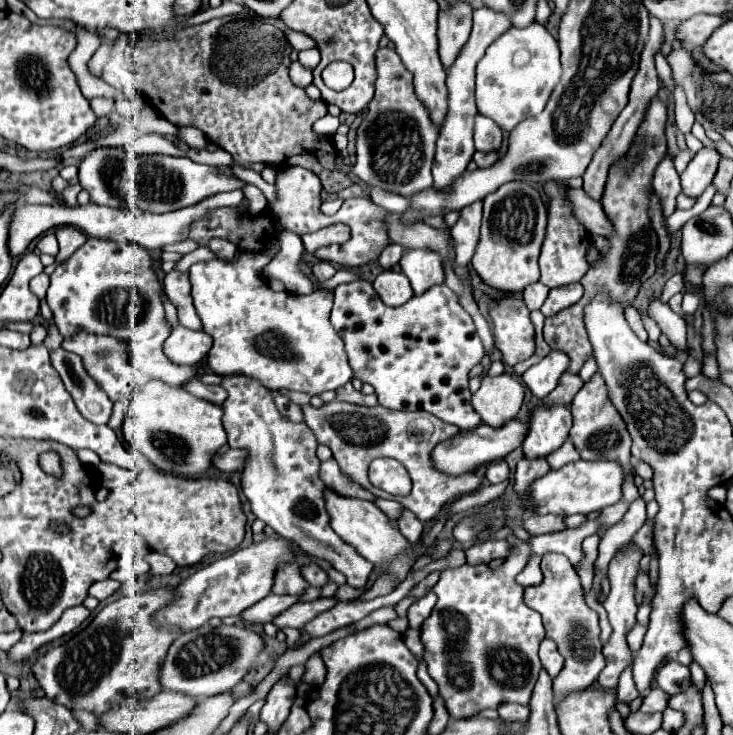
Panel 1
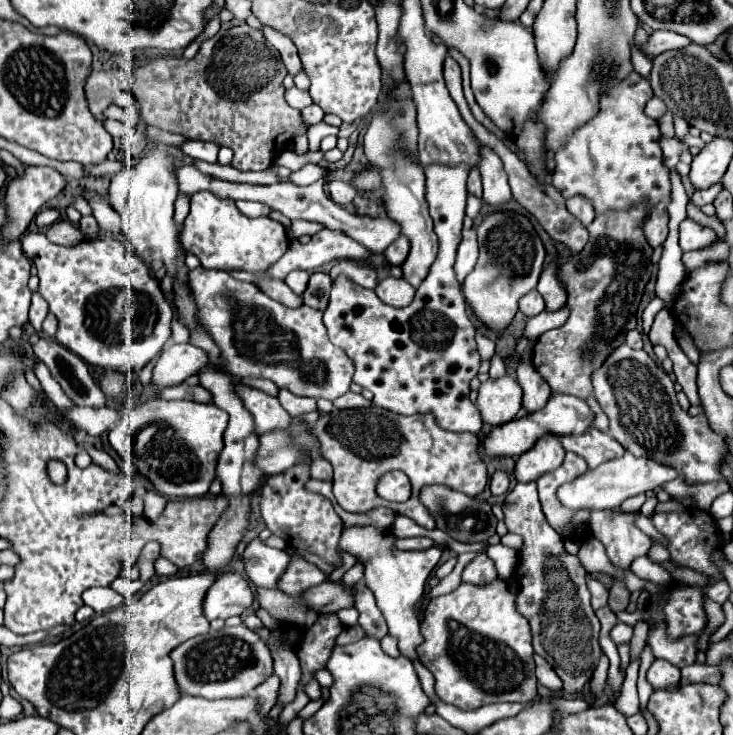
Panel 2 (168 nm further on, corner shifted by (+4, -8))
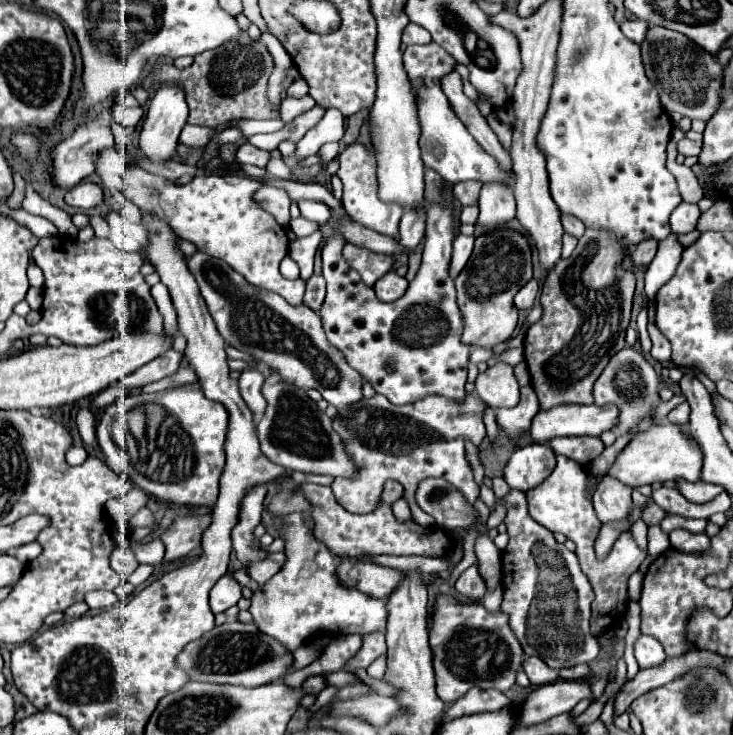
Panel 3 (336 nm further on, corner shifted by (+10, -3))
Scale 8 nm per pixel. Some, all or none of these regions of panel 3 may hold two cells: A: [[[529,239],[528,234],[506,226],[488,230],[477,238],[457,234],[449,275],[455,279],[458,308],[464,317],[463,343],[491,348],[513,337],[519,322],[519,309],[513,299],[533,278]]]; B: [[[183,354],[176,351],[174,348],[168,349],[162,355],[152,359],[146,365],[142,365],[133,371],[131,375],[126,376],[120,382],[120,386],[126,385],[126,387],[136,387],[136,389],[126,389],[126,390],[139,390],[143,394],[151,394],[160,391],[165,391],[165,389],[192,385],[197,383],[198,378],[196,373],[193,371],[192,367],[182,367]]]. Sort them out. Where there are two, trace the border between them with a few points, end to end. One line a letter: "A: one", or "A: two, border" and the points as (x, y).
A: two, border (475, 238), (472, 252), (455, 279)
B: two, border (180, 365), (172, 374), (152, 382), (147, 382), (138, 389)

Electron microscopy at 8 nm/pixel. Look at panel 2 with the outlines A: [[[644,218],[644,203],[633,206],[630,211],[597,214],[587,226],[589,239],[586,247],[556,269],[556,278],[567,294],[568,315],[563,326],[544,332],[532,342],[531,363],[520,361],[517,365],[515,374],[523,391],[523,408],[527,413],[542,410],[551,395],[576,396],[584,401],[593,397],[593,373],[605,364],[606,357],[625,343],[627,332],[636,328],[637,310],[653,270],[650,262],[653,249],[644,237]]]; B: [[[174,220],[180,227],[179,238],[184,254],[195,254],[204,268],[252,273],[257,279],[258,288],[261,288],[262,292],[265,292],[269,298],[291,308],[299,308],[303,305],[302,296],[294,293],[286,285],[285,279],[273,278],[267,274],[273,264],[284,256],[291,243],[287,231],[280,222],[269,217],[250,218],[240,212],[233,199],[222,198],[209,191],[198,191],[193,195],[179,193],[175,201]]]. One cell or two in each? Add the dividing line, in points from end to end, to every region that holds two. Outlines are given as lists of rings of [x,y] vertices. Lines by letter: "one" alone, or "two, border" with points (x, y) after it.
A: two, border (532, 363), (533, 368), (546, 382), (551, 394)
B: two, border (191, 195), (190, 206), (180, 228)

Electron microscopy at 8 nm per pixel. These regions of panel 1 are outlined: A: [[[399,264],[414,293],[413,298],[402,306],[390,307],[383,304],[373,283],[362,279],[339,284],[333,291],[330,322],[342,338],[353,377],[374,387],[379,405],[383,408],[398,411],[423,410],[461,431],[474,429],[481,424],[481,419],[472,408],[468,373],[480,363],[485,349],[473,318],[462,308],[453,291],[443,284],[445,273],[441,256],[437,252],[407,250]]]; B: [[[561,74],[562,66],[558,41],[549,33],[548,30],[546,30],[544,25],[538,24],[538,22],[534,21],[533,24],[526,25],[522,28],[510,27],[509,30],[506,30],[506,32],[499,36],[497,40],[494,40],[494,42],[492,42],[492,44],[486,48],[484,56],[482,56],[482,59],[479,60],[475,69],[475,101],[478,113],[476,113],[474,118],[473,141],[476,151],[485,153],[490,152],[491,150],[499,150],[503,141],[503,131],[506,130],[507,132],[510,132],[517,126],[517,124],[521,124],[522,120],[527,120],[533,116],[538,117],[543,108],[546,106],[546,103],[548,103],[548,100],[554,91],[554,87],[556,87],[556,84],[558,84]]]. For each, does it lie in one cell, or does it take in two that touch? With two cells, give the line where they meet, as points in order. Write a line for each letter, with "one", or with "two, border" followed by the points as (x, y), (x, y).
A: two, border (442, 283), (430, 287), (420, 295), (414, 296)
B: two, border (478, 113), (489, 117), (502, 131)

